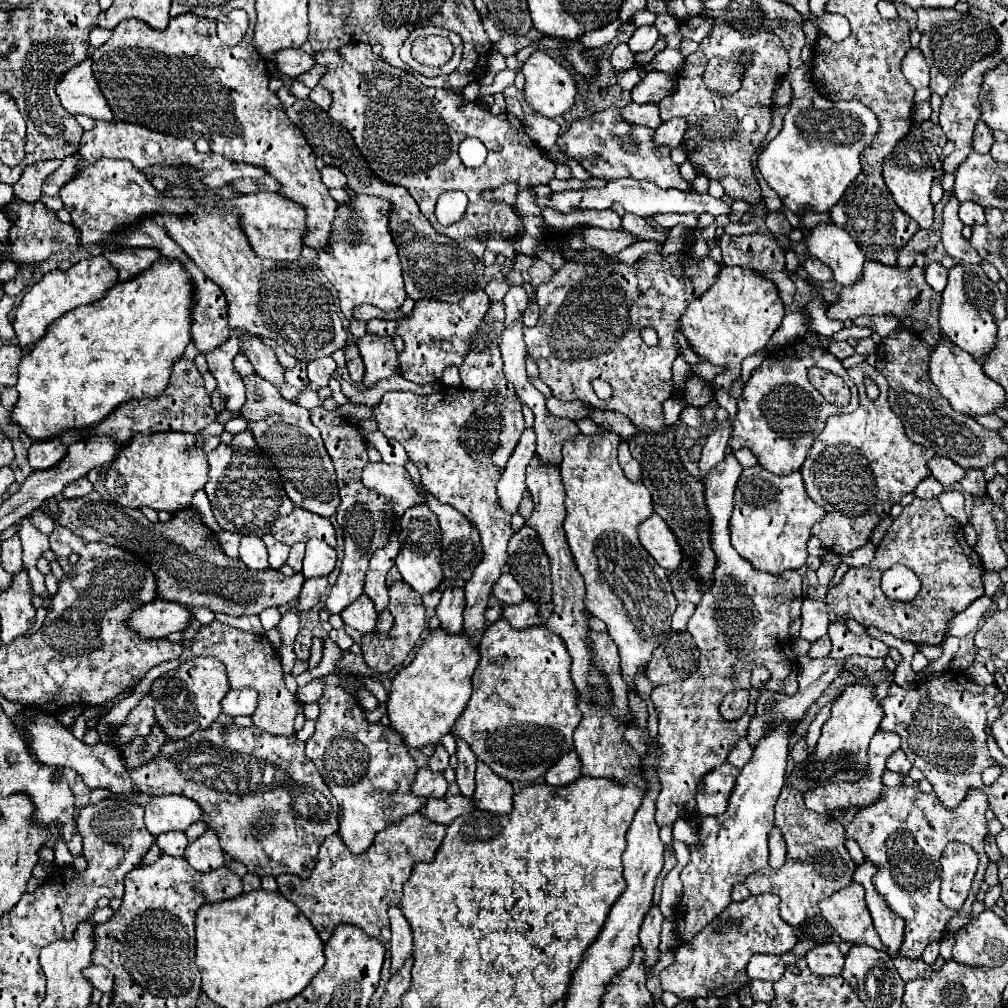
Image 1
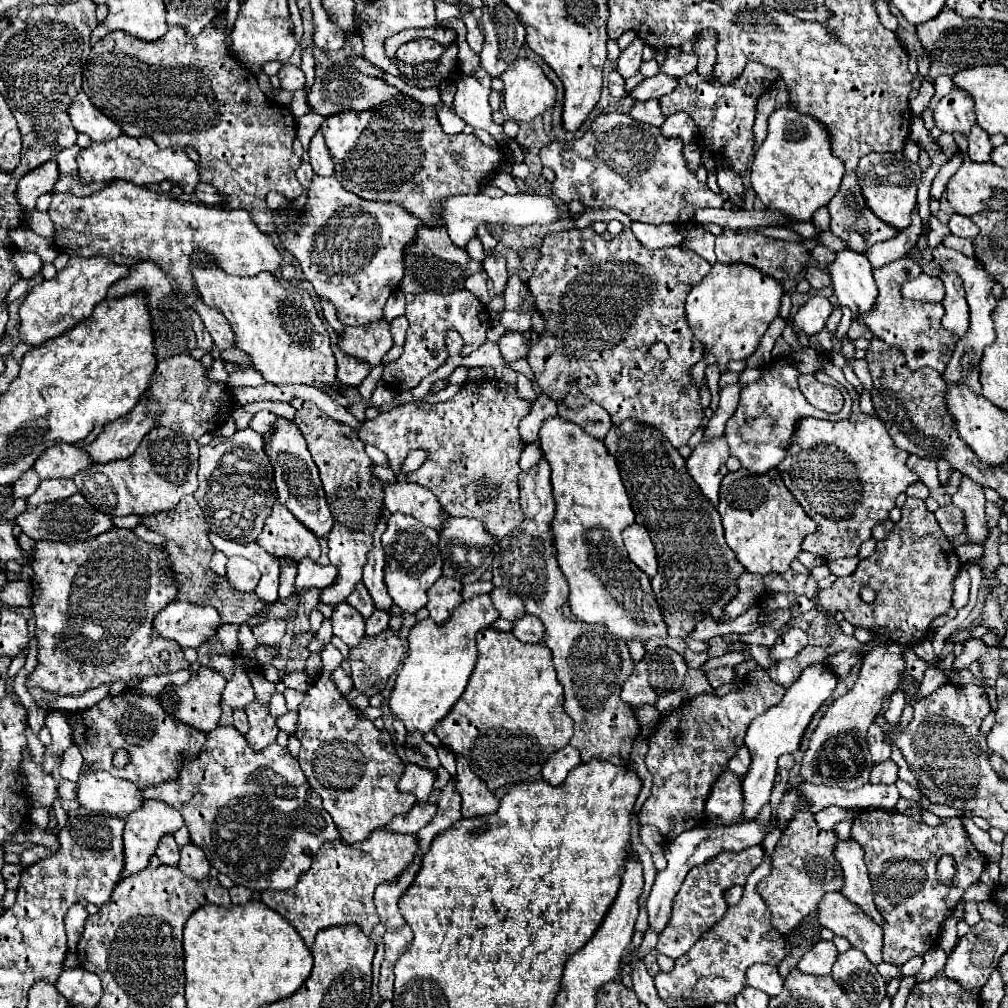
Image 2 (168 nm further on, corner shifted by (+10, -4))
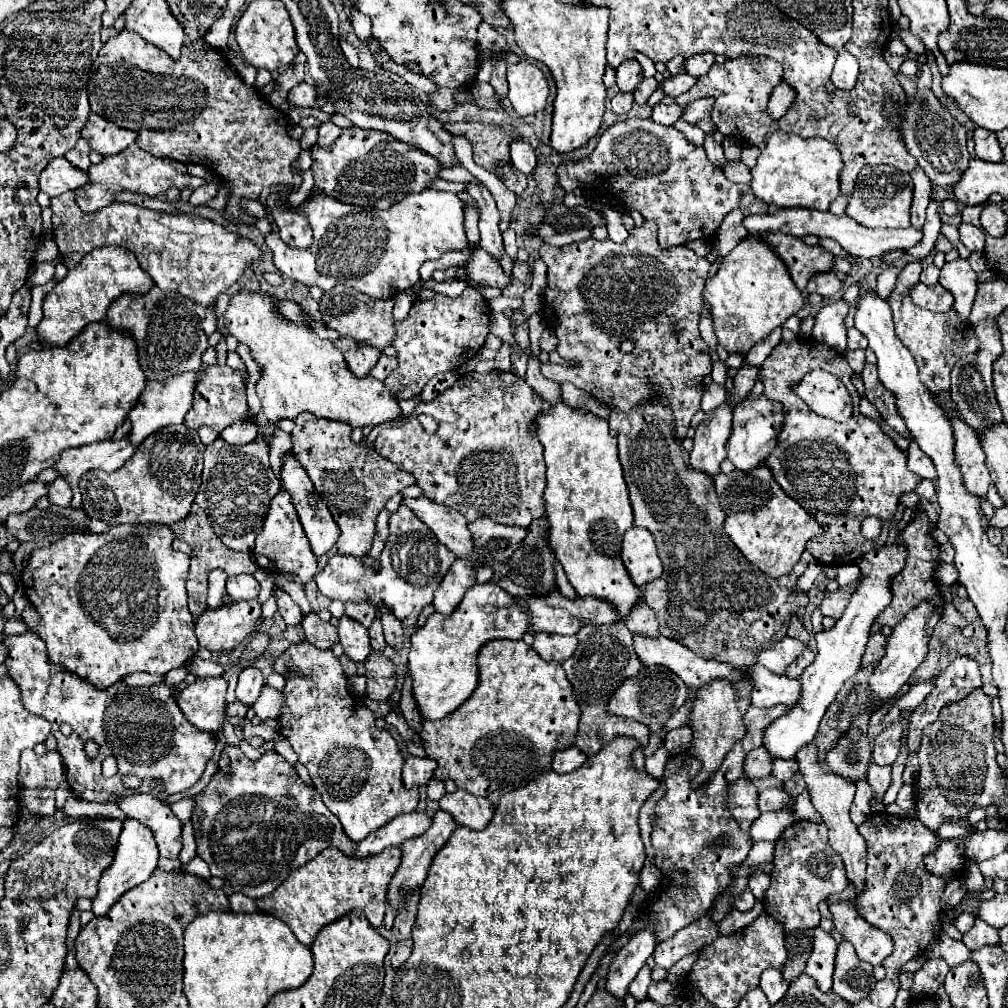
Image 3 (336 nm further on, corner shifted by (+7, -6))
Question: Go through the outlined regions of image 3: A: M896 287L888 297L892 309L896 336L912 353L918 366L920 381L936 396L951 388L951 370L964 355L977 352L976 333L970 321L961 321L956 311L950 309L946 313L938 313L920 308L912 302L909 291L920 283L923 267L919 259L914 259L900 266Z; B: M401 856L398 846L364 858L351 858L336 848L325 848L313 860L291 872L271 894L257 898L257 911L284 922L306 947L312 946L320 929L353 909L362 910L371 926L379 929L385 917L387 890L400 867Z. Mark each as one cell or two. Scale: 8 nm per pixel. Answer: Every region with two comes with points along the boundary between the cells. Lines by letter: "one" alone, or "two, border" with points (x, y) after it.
A: one
B: one

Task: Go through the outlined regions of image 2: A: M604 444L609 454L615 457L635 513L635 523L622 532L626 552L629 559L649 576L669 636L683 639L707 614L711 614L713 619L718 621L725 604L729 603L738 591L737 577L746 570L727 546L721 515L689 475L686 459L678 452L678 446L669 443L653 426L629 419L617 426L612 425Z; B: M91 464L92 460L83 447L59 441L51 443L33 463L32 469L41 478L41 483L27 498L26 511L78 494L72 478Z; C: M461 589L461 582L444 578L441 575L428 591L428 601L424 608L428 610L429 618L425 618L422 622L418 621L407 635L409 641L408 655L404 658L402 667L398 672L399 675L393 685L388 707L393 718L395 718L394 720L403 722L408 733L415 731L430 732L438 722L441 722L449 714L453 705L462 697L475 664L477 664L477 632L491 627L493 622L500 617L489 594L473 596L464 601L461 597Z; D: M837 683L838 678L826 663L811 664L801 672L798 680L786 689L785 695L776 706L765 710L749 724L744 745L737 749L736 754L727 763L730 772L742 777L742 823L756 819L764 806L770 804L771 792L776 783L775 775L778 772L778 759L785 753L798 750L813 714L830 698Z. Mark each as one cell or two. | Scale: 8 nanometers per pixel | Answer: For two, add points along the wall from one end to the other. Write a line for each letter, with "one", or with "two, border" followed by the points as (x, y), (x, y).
A: two, border (635, 523), (640, 523), (648, 532), (656, 554), (657, 571), (649, 578)
B: two, border (71, 479), (47, 478), (41, 480)
C: two, border (464, 601), (452, 612), (447, 621), (437, 623), (429, 617)
D: two, border (745, 745), (750, 755), (750, 761), (748, 770), (742, 777)

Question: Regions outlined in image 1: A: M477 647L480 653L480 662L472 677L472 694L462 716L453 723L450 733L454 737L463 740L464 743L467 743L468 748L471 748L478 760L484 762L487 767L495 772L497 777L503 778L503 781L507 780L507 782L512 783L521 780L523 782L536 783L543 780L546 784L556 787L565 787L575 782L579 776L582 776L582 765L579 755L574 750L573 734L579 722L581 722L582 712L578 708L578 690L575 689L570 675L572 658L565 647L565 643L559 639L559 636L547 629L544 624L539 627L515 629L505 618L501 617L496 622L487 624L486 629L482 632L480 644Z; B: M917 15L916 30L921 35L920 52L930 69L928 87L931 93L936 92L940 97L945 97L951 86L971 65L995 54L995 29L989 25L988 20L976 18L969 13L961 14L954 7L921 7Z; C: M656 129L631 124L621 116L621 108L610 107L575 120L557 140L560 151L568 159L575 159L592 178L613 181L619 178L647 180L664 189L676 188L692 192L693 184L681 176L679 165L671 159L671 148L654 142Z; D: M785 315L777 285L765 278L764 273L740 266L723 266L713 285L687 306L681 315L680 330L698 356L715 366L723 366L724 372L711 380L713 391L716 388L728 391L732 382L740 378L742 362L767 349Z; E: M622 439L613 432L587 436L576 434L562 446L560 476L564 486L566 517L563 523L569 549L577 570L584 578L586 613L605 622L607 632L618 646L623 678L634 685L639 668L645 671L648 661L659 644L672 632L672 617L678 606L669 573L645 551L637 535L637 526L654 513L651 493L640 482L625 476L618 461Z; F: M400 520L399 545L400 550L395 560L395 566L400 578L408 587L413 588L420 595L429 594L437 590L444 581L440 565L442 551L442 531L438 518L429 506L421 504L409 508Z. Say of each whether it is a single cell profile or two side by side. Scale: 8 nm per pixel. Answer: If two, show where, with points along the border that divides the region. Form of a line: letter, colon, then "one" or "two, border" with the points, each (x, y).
A: two, border (573, 750), (563, 755), (543, 775), (543, 779)
B: one
C: one
D: one
E: one
F: one

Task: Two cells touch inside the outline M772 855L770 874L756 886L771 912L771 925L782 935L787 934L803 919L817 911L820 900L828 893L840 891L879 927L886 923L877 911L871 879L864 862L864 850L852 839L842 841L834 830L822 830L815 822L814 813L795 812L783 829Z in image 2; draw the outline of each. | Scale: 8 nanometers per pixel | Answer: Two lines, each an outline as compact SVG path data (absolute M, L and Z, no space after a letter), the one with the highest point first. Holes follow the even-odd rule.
M808 811L795 812L786 824L779 843L771 853L770 874L756 886L756 892L771 912L771 925L777 932L787 934L817 911L825 894L843 889L843 871L834 856L839 840L834 830L822 830L815 822L814 813Z
M852 839L839 840L834 848L834 856L843 871L844 885L840 892L861 907L875 924L885 927L885 920L875 906L871 879L864 862L864 850Z

